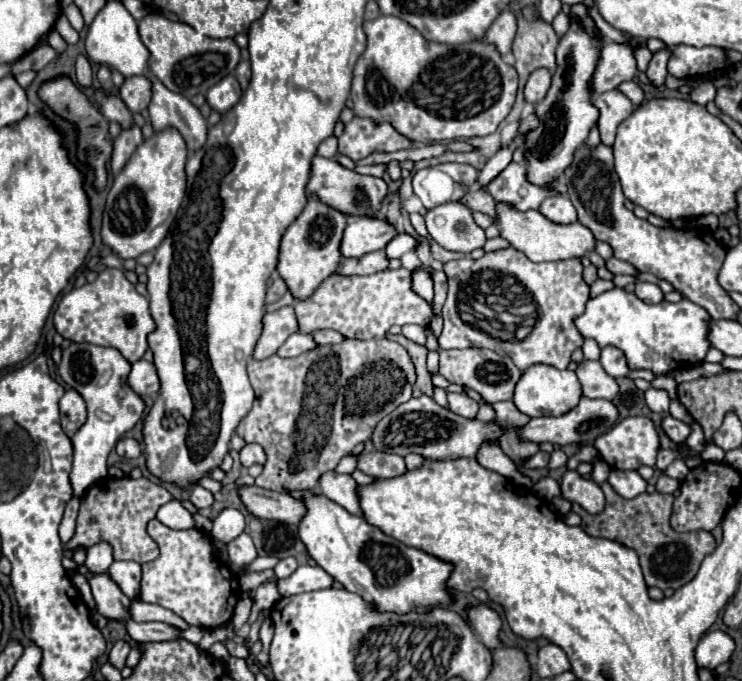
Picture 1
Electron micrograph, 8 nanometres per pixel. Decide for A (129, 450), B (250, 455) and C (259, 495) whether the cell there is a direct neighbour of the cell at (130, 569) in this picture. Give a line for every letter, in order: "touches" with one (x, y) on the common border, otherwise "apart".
A: apart
B: apart
C: apart

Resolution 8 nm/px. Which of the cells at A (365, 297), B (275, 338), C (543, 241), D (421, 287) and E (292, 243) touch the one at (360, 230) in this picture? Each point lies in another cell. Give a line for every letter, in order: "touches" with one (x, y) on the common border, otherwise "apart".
A: apart
B: apart
C: apart
D: apart
E: touches (341, 239)

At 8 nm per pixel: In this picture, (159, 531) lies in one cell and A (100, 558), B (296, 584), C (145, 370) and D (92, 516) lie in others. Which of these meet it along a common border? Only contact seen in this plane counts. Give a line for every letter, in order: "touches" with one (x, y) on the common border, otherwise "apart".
A: apart
B: apart
C: apart
D: touches (153, 541)

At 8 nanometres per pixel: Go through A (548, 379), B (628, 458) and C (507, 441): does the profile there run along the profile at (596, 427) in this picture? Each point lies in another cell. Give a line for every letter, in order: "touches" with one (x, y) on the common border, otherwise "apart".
A: touches (558, 415)
B: touches (605, 432)
C: touches (524, 440)

